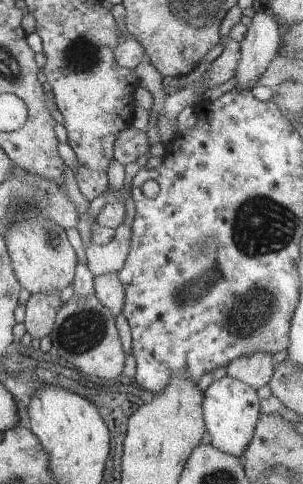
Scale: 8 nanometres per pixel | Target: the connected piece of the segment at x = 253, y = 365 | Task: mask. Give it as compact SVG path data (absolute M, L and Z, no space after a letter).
M257 352L248 358L236 358L226 368L226 374L256 391L269 384L275 373L273 355Z

